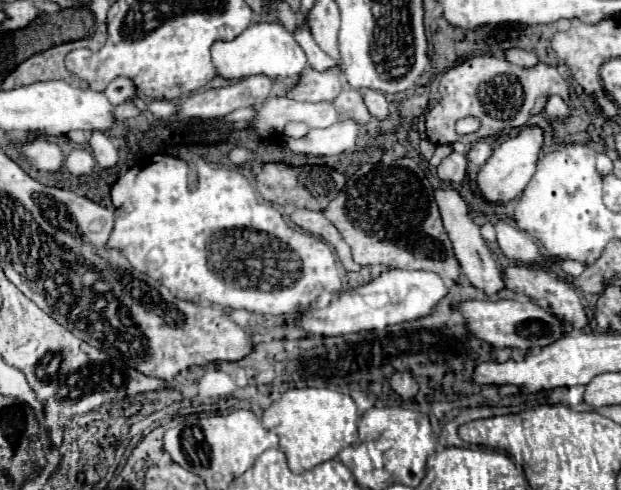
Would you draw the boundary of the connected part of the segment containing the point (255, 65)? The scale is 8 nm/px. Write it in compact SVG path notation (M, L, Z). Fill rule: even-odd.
M252 23L242 35L238 35L236 39L232 41L218 41L212 45L212 63L218 71L220 77L224 79L244 79L244 77L250 77L250 75L268 75L268 77L296 77L300 75L300 71L306 67L306 55L304 51L300 49L300 45L294 41L292 33L282 27L280 23Z

